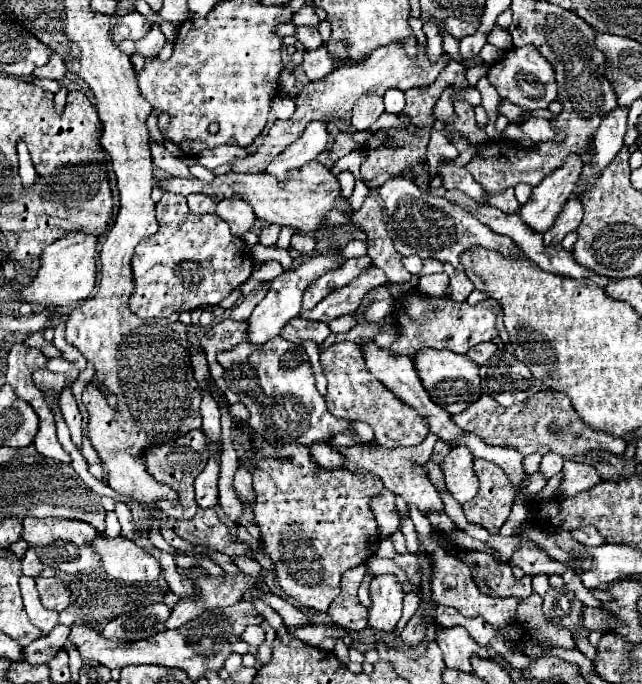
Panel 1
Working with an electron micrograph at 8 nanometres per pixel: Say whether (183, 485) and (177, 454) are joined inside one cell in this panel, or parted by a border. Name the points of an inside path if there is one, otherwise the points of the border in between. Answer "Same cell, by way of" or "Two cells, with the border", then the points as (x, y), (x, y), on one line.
Same cell, by way of (186, 470)

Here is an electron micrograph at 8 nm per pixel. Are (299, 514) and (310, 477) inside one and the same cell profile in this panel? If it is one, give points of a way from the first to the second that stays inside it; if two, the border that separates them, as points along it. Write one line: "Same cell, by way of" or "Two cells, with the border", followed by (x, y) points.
Same cell, by way of (301, 514)

